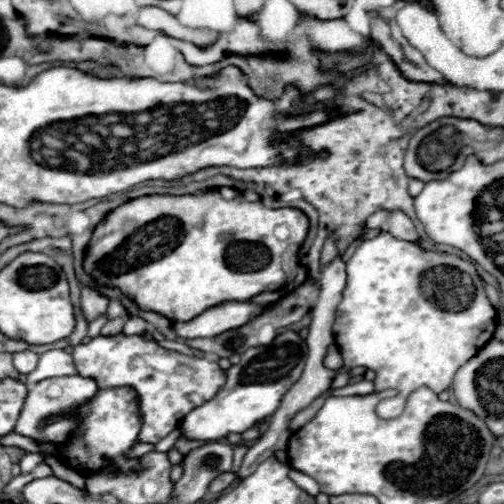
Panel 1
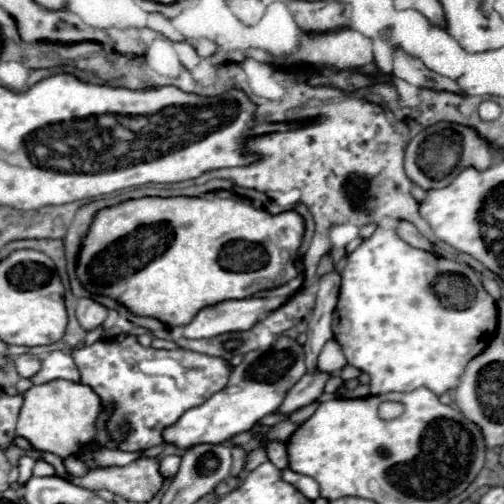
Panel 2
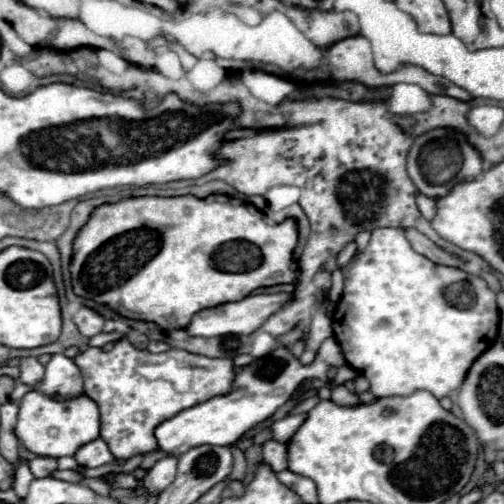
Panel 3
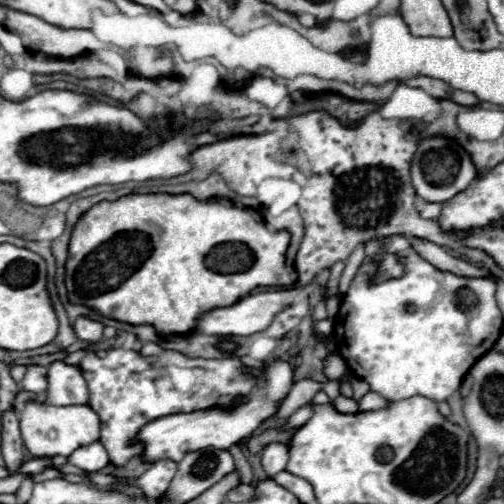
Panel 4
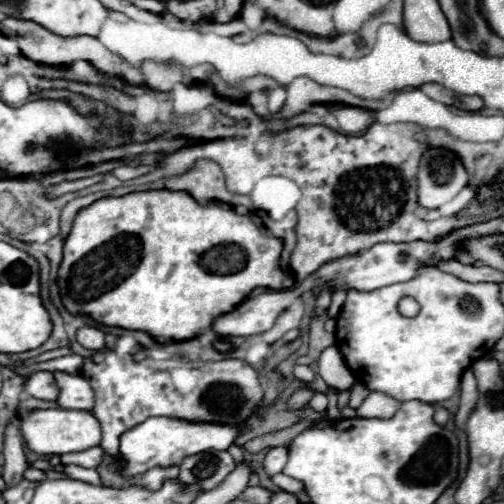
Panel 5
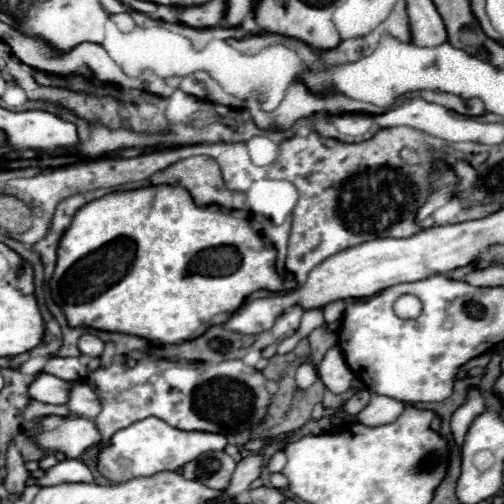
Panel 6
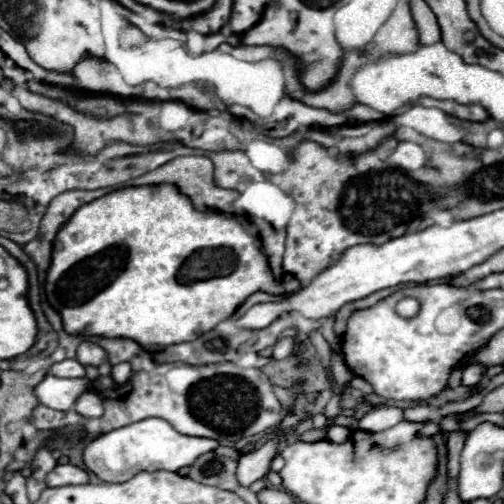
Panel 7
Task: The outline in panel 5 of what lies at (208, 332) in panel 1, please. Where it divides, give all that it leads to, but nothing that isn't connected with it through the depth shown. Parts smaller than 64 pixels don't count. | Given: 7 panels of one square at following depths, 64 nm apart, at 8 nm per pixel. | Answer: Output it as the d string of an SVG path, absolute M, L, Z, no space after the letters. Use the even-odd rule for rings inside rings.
M264 292L242 300L234 310L220 314L210 330L222 336L252 336L272 328L276 316L288 308L288 292Z

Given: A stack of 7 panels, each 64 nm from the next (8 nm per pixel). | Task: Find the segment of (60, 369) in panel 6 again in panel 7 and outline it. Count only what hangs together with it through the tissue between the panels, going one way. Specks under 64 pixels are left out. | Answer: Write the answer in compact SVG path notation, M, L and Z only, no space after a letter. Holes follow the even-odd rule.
M78 360L56 362L56 364L50 366L48 372L52 376L58 376L58 378L84 378L86 376L86 370L84 370L84 366Z

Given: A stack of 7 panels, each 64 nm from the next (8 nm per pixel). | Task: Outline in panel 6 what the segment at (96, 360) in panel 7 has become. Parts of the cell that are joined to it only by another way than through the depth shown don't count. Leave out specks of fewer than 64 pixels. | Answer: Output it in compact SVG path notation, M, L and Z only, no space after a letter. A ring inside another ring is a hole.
M82 334L78 340L78 348L86 356L100 356L104 350L104 342L94 334Z

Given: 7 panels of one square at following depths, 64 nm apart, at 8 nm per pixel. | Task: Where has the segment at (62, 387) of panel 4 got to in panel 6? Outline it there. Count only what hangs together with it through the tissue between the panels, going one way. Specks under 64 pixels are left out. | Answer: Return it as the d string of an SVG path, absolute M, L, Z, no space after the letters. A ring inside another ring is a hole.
M84 380L72 384L72 388L68 390L66 406L70 408L72 414L88 416L88 418L96 418L98 412L100 412L98 396L96 396L96 392Z

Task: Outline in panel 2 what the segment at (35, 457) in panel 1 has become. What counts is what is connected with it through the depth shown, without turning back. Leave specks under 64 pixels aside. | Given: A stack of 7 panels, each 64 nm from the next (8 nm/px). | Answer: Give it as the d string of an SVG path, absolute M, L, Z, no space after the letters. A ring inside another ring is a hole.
M22 456L20 458L20 464L18 464L18 470L20 470L20 482L22 484L26 484L26 480L32 476L32 468L34 468L34 464L36 464L36 460L34 458L30 458L30 456Z

